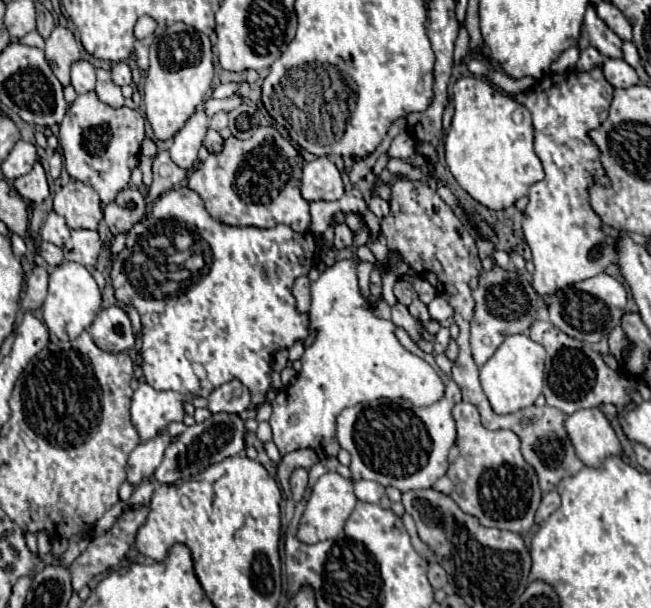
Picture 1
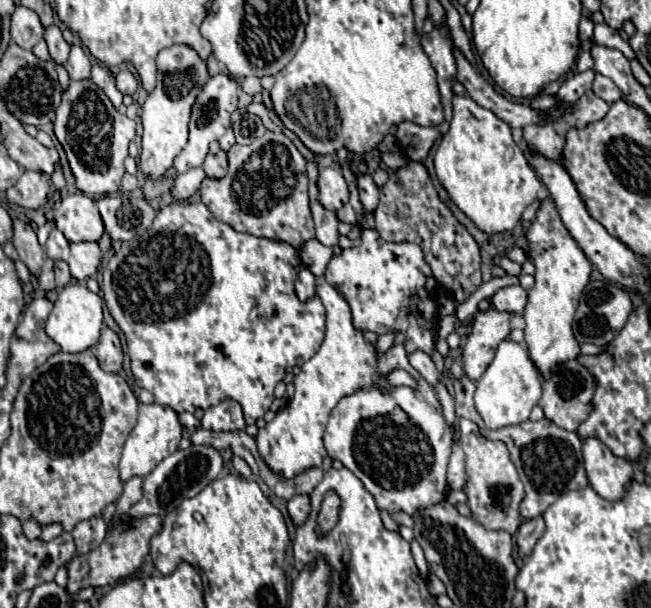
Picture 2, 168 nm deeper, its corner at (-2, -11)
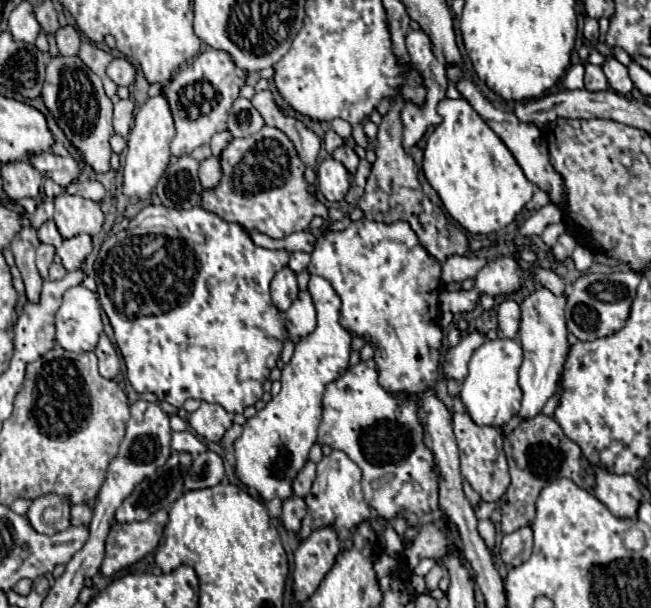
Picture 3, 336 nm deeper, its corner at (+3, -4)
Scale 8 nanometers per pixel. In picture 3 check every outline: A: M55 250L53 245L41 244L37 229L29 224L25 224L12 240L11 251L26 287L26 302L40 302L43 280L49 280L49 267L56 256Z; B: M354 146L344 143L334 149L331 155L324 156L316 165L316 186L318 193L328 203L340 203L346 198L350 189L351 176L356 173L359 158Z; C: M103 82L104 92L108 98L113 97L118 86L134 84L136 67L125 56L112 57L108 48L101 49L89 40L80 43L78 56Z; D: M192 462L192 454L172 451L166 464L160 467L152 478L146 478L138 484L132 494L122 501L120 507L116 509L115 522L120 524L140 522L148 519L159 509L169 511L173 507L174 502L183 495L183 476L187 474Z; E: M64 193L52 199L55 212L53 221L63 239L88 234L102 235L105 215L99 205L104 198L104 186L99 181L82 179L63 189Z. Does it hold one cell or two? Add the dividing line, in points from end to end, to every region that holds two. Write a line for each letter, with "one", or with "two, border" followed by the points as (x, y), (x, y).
A: two, border (40, 243), (35, 251), (34, 263), (43, 279)
B: two, border (329, 155), (339, 160), (351, 175)
C: two, border (115, 58), (107, 66), (106, 73), (117, 86)
D: one
E: two, border (64, 193), (77, 194), (99, 203)

